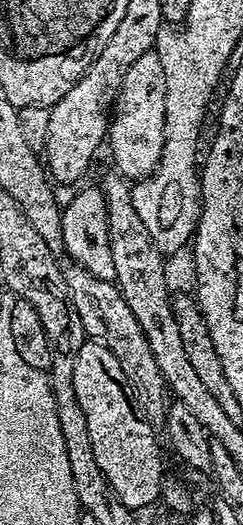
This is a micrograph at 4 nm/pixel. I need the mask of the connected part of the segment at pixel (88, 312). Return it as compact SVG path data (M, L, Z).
M76 264L62 265L61 271L63 280L67 284L69 299L75 312L79 312L79 320L83 320L86 335L92 341L103 344L109 349L111 356L119 360L119 368L123 368L123 376L127 376L127 384L131 384L133 399L145 419L155 428L164 427L171 401L169 386L159 372L159 364L155 364L151 344L147 336L143 336L143 328L139 328L139 320L135 320L135 312L127 308L127 300L123 300L116 281L99 280L97 276L91 276L87 268Z

